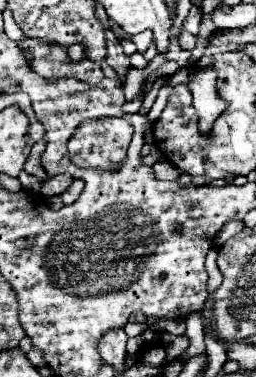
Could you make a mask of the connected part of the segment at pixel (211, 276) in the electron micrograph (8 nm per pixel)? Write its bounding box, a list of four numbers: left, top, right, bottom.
[206,247,222,293]

